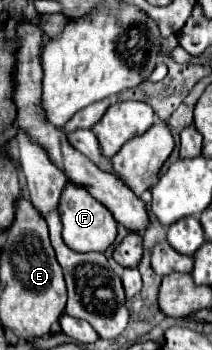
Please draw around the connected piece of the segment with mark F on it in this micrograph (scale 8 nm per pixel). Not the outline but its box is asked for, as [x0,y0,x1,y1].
[58,182,116,252]

